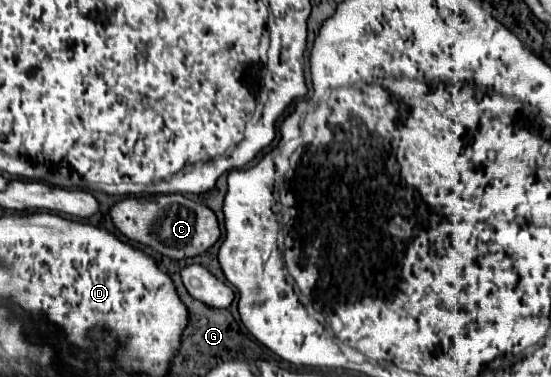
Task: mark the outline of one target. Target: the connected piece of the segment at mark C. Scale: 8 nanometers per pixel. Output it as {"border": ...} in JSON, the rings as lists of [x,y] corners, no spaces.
{"border":[[[162,194],[162,196],[132,196],[112,206],[110,216],[116,228],[132,242],[150,246],[152,250],[170,256],[174,260],[194,258],[212,248],[220,238],[220,226],[216,214],[182,194]]]}

